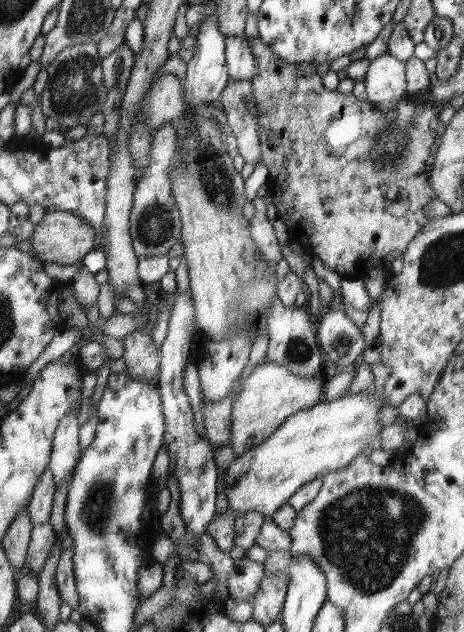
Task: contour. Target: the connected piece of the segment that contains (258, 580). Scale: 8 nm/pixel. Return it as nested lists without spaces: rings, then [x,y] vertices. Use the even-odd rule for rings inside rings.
[[[245,555],[243,558],[236,558],[233,570],[227,579],[229,597],[238,601],[251,602],[259,592],[264,576],[263,563],[254,561]]]

